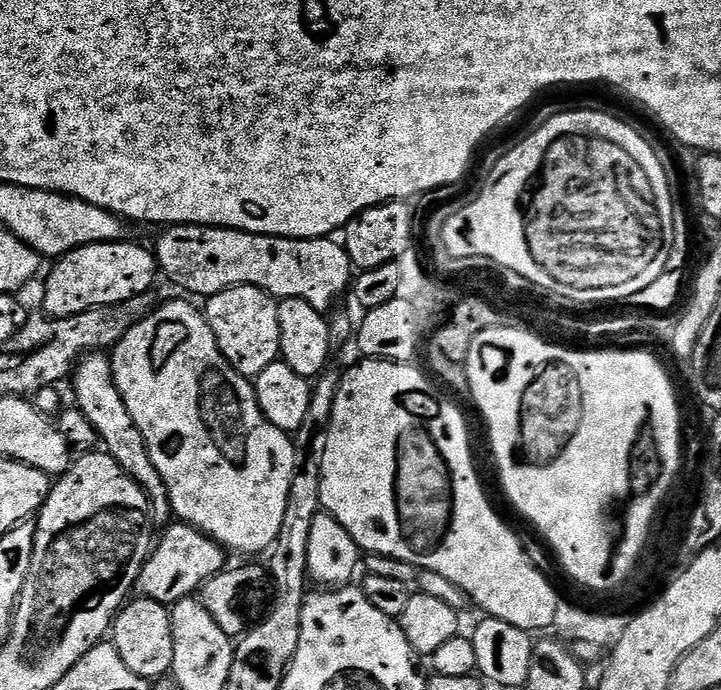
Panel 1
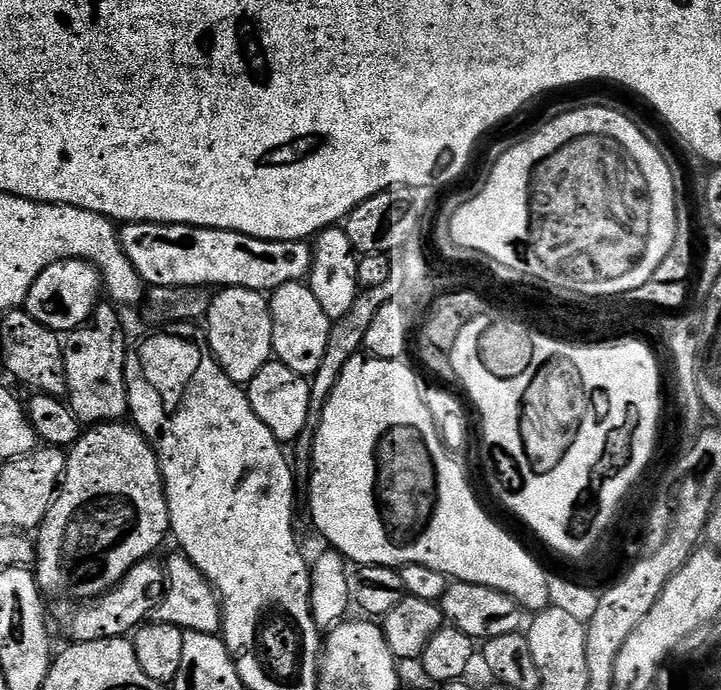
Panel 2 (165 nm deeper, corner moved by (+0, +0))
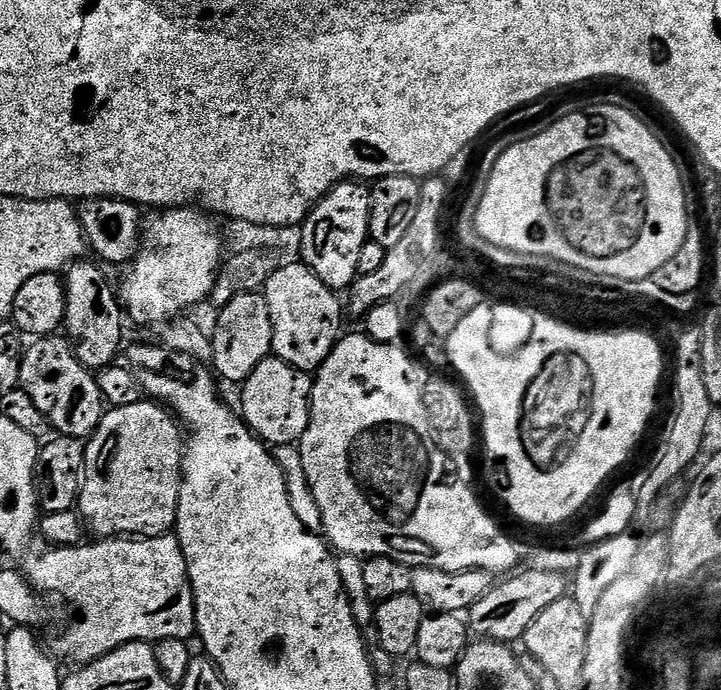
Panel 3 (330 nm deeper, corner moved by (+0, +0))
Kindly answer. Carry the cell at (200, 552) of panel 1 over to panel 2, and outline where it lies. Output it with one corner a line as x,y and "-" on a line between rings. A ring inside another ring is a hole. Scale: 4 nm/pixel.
149,557
139,560
135,566
121,578
115,588
109,588
103,595
81,603
76,613
68,612
64,616
64,632
75,643
98,642
110,636
127,637
135,633
141,624
149,619
152,611
161,605
166,590
167,571
165,563

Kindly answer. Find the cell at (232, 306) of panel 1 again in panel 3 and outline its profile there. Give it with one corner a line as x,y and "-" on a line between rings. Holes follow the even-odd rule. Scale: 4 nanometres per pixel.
260,292
242,294
231,300
225,308
219,309
216,329
211,329
212,342
211,367
221,381
229,380
236,386
243,385
248,375
262,361
273,355
272,323
266,298

